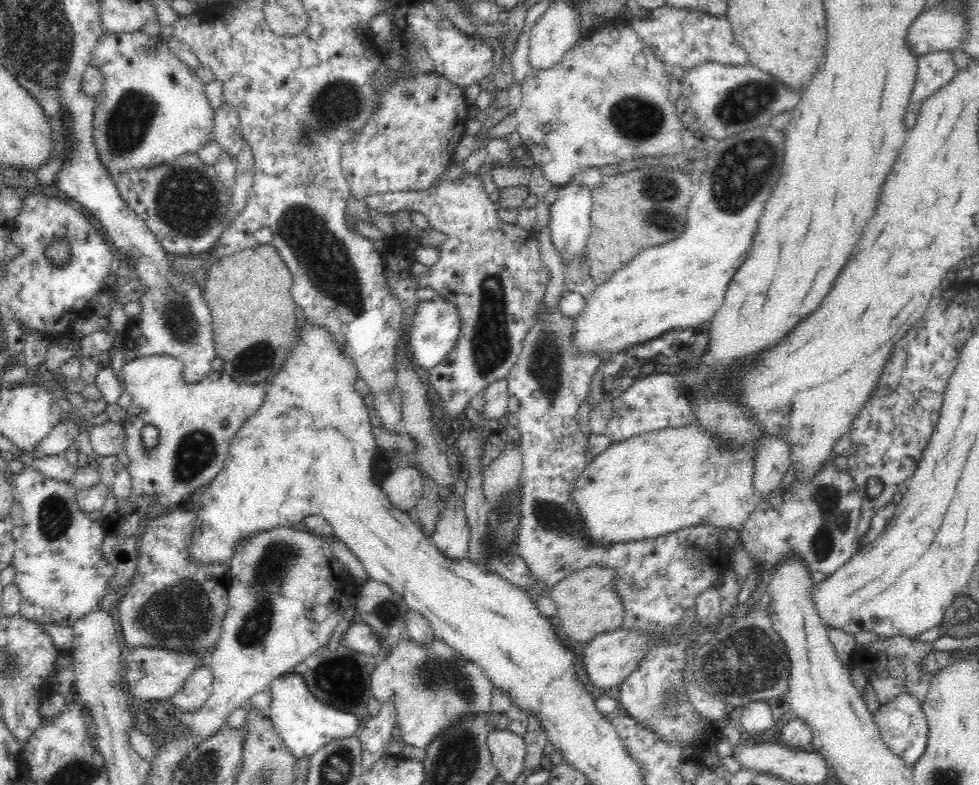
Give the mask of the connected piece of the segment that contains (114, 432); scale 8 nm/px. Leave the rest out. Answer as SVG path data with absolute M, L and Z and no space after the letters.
M107 422L100 426L90 426L90 443L98 456L116 456L126 451L128 435L120 424Z

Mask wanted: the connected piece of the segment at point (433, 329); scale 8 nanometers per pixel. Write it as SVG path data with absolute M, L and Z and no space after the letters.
M440 297L419 301L418 308L414 312L414 318L412 318L412 324L409 328L408 350L411 352L409 360L414 365L421 366L422 369L428 371L438 366L456 344L460 336L460 328L460 316L456 305Z

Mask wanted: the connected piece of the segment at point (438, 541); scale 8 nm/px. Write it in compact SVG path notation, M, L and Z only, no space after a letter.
M456 480L454 494L445 497L446 509L440 514L434 532L429 536L437 550L453 562L466 560L468 555L469 532L463 501L465 491L464 480Z

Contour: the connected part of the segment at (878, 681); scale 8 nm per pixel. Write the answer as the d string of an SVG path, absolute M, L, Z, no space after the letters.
M902 636L880 639L864 645L858 644L851 654L849 667L859 668L864 673L868 684L878 697L880 707L896 700L902 694L916 698L922 705L928 698L931 680L935 674L925 669L923 660L933 652L933 642L921 641L916 638L908 639Z

